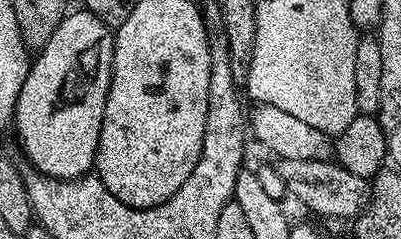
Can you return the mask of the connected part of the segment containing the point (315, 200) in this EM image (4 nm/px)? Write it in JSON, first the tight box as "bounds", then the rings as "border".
{"bounds":[278,159,372,221],"border":[[[278,159],[278,175],[282,183],[307,207],[318,215],[327,215],[330,219],[347,219],[353,221],[367,207],[372,194],[371,184],[356,173],[348,173],[336,161],[288,161]]]}

